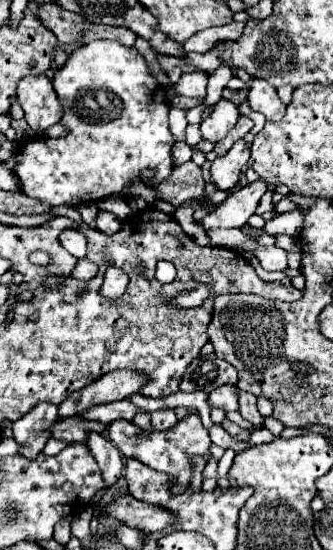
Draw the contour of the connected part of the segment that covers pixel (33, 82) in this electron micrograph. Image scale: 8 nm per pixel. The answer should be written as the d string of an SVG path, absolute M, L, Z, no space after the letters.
M24 77L18 85L18 101L26 113L32 131L46 131L64 115L62 105L52 89L48 77Z

